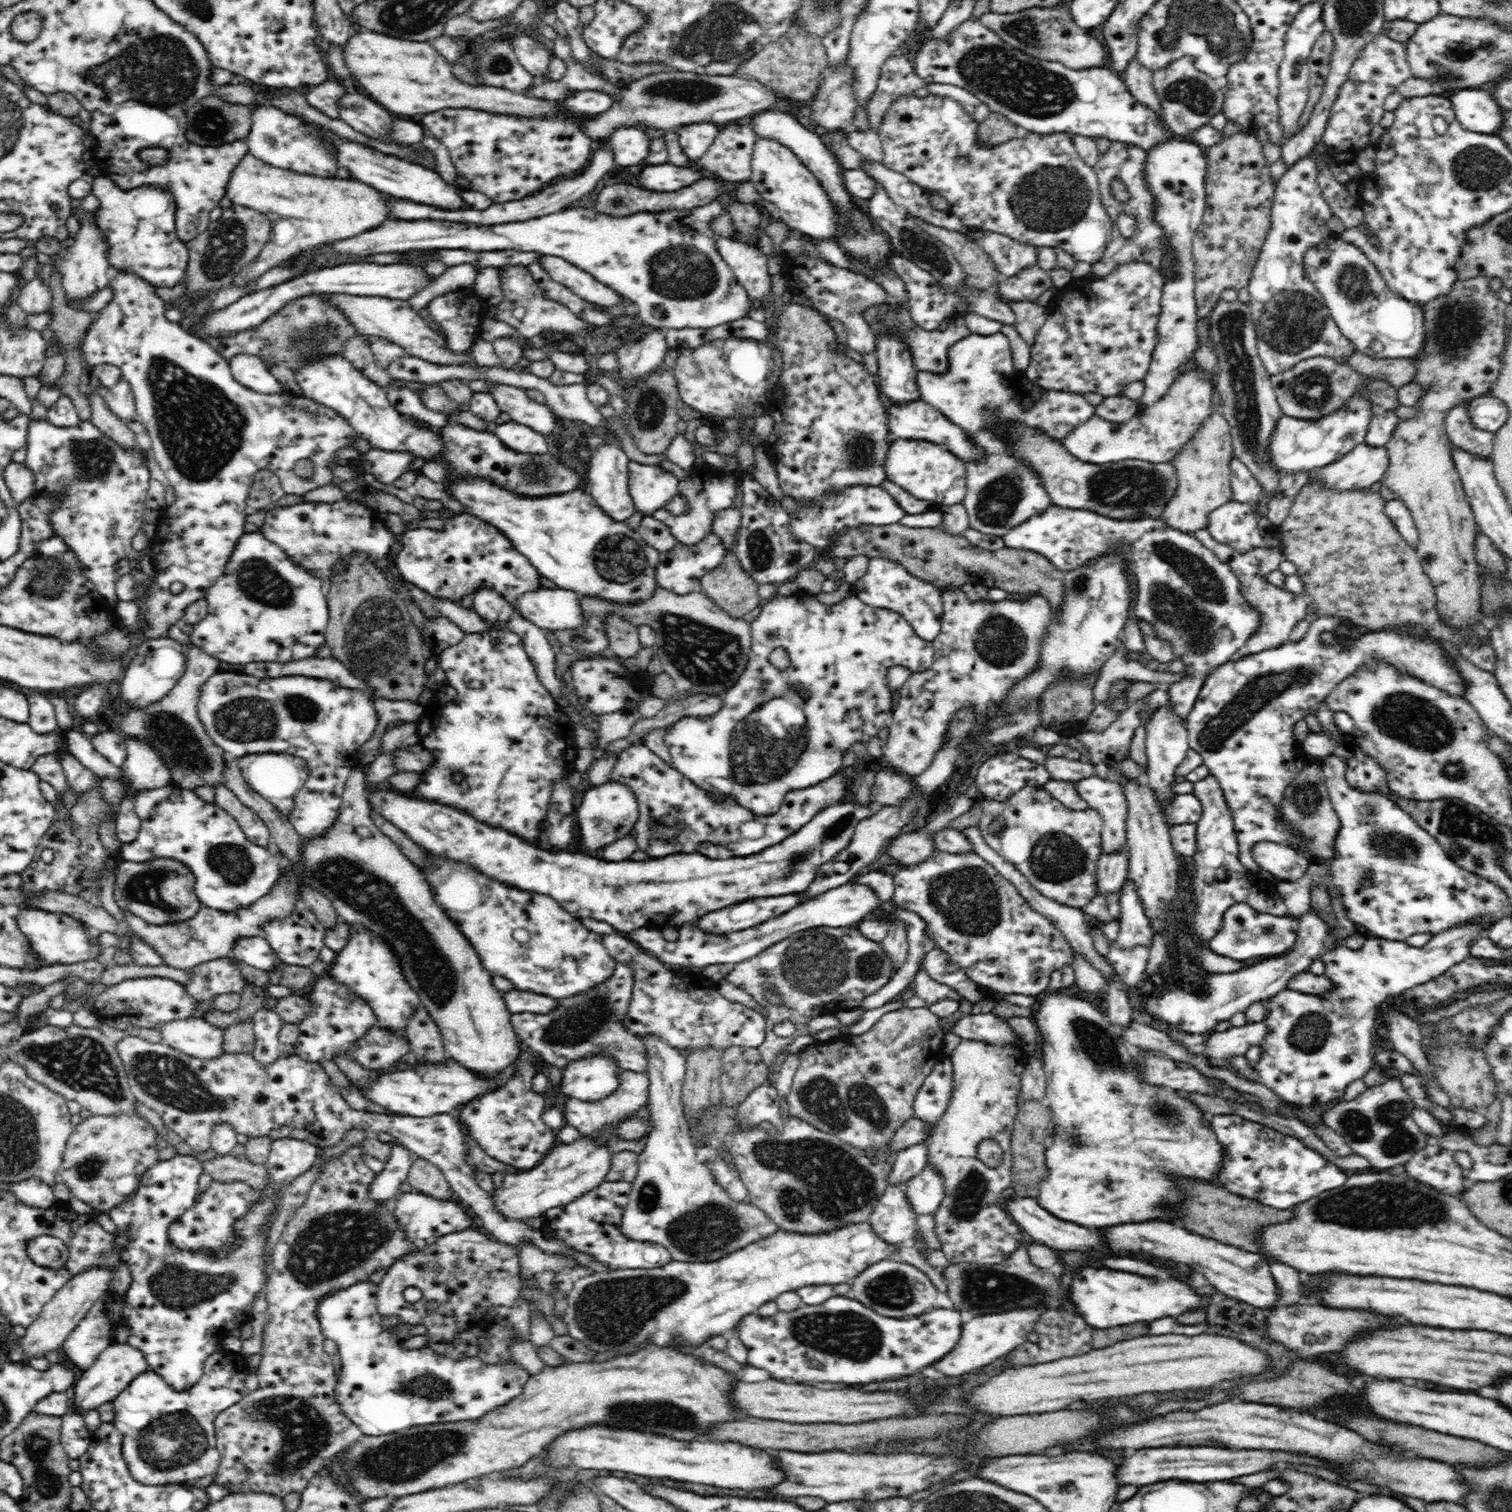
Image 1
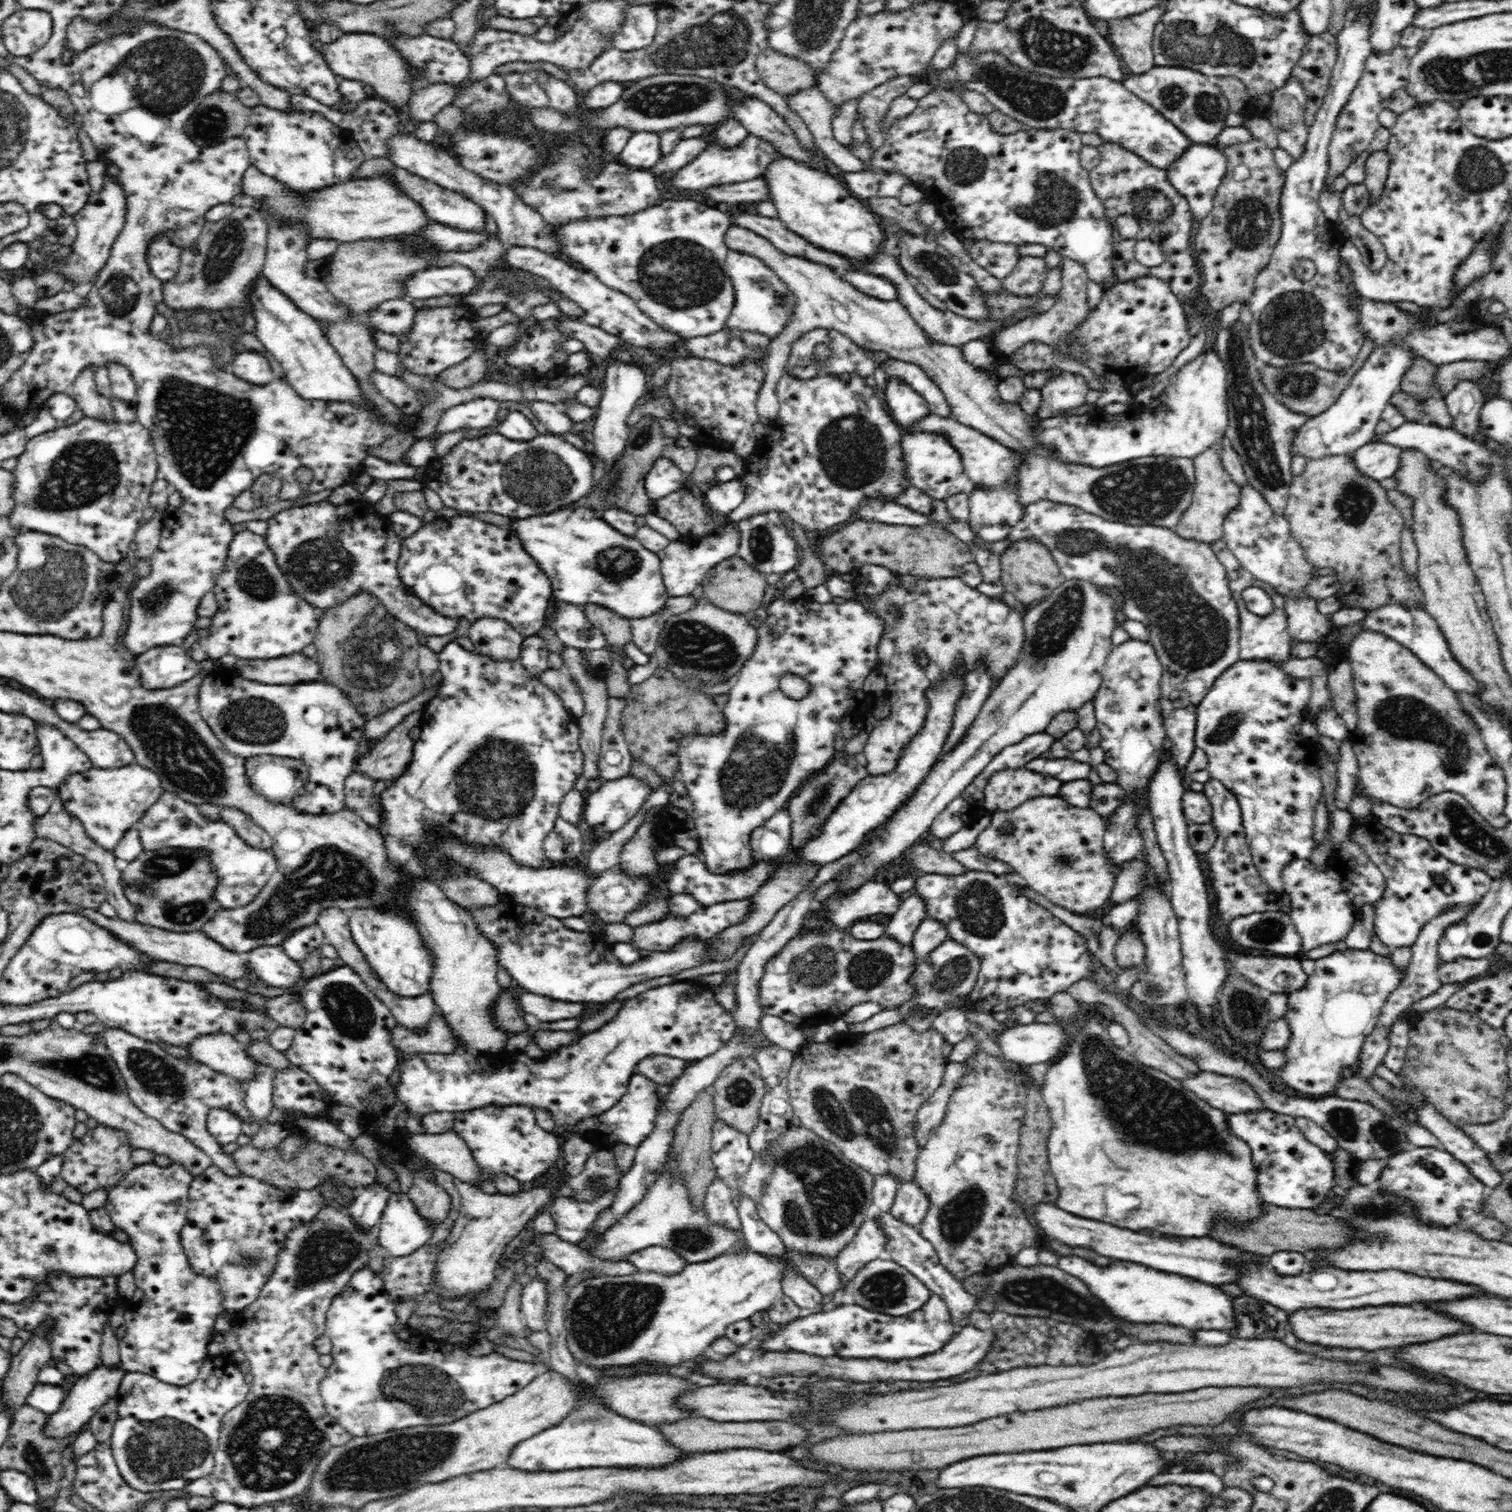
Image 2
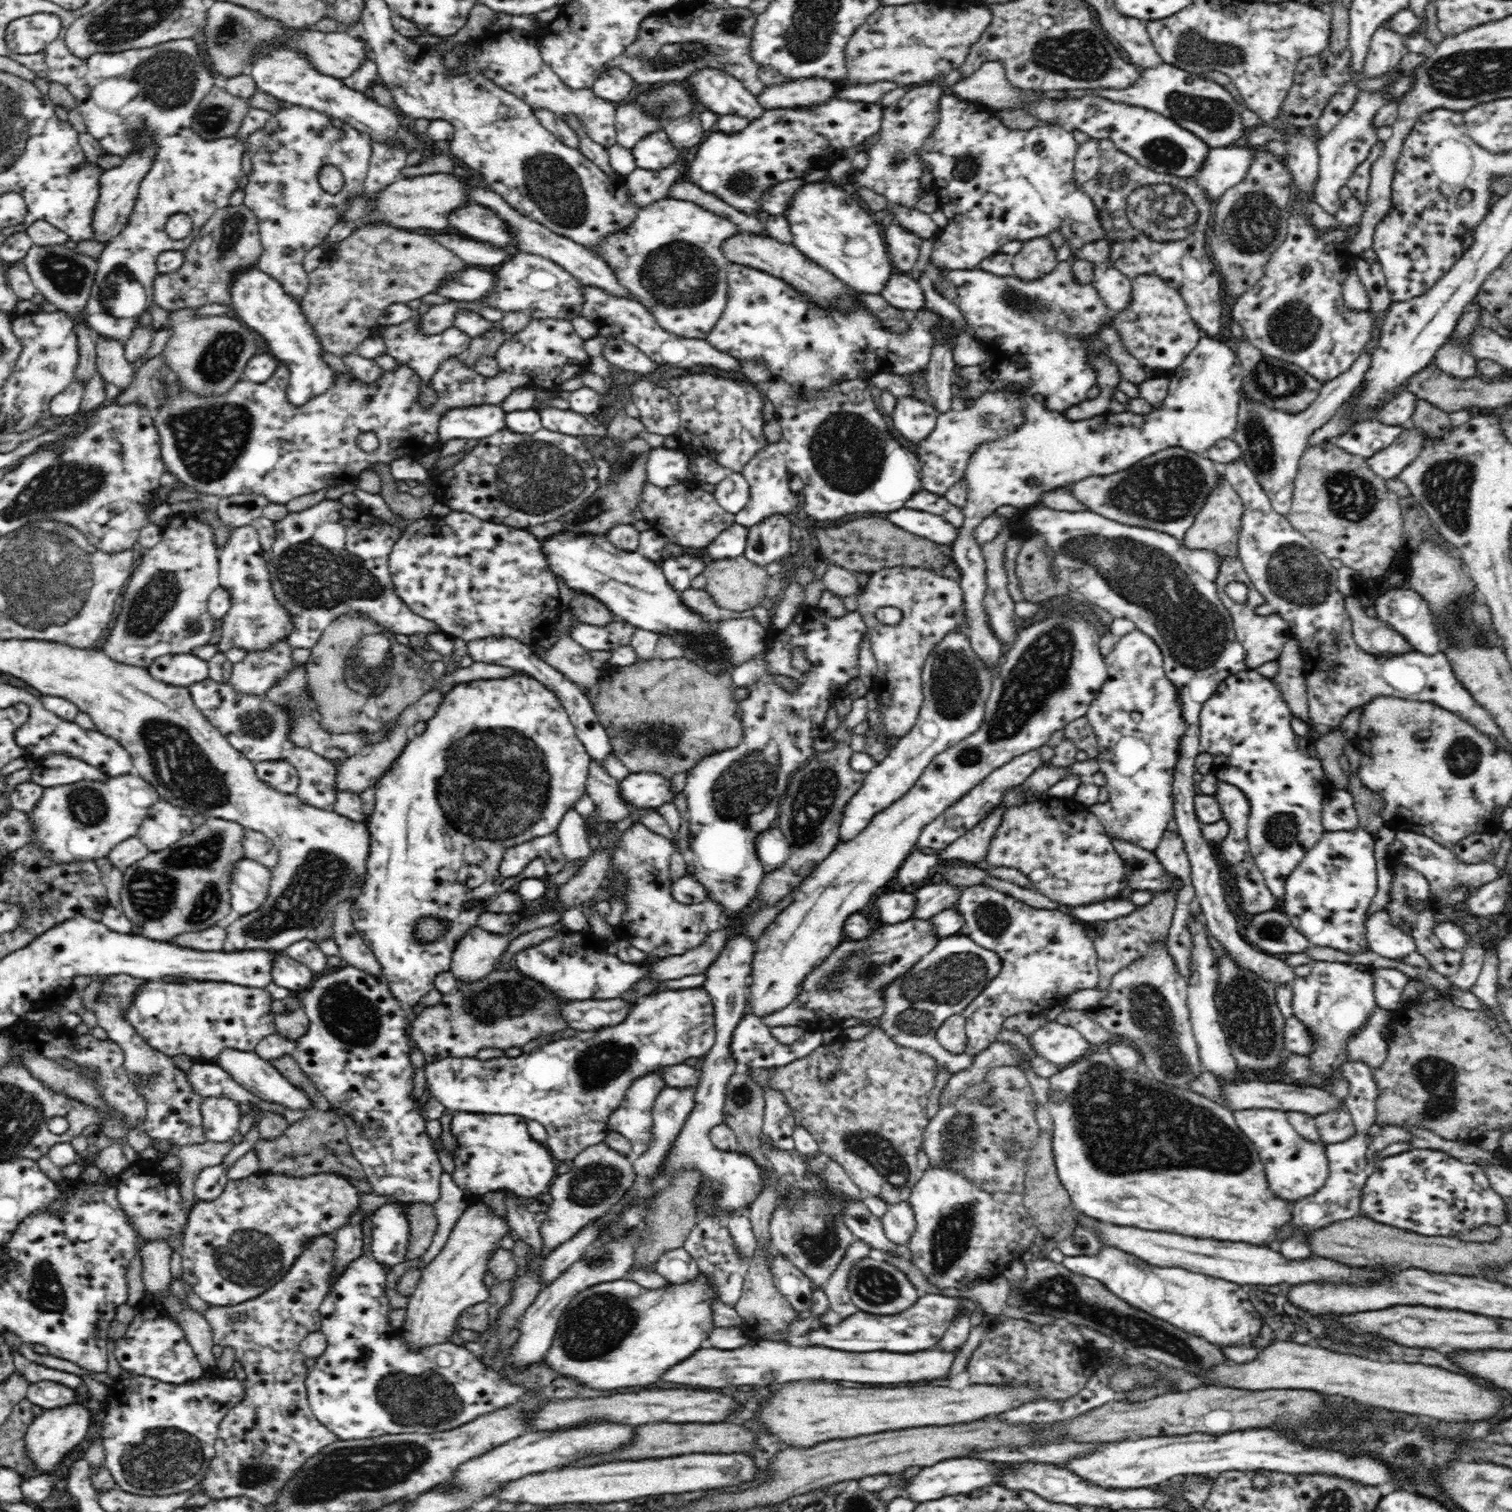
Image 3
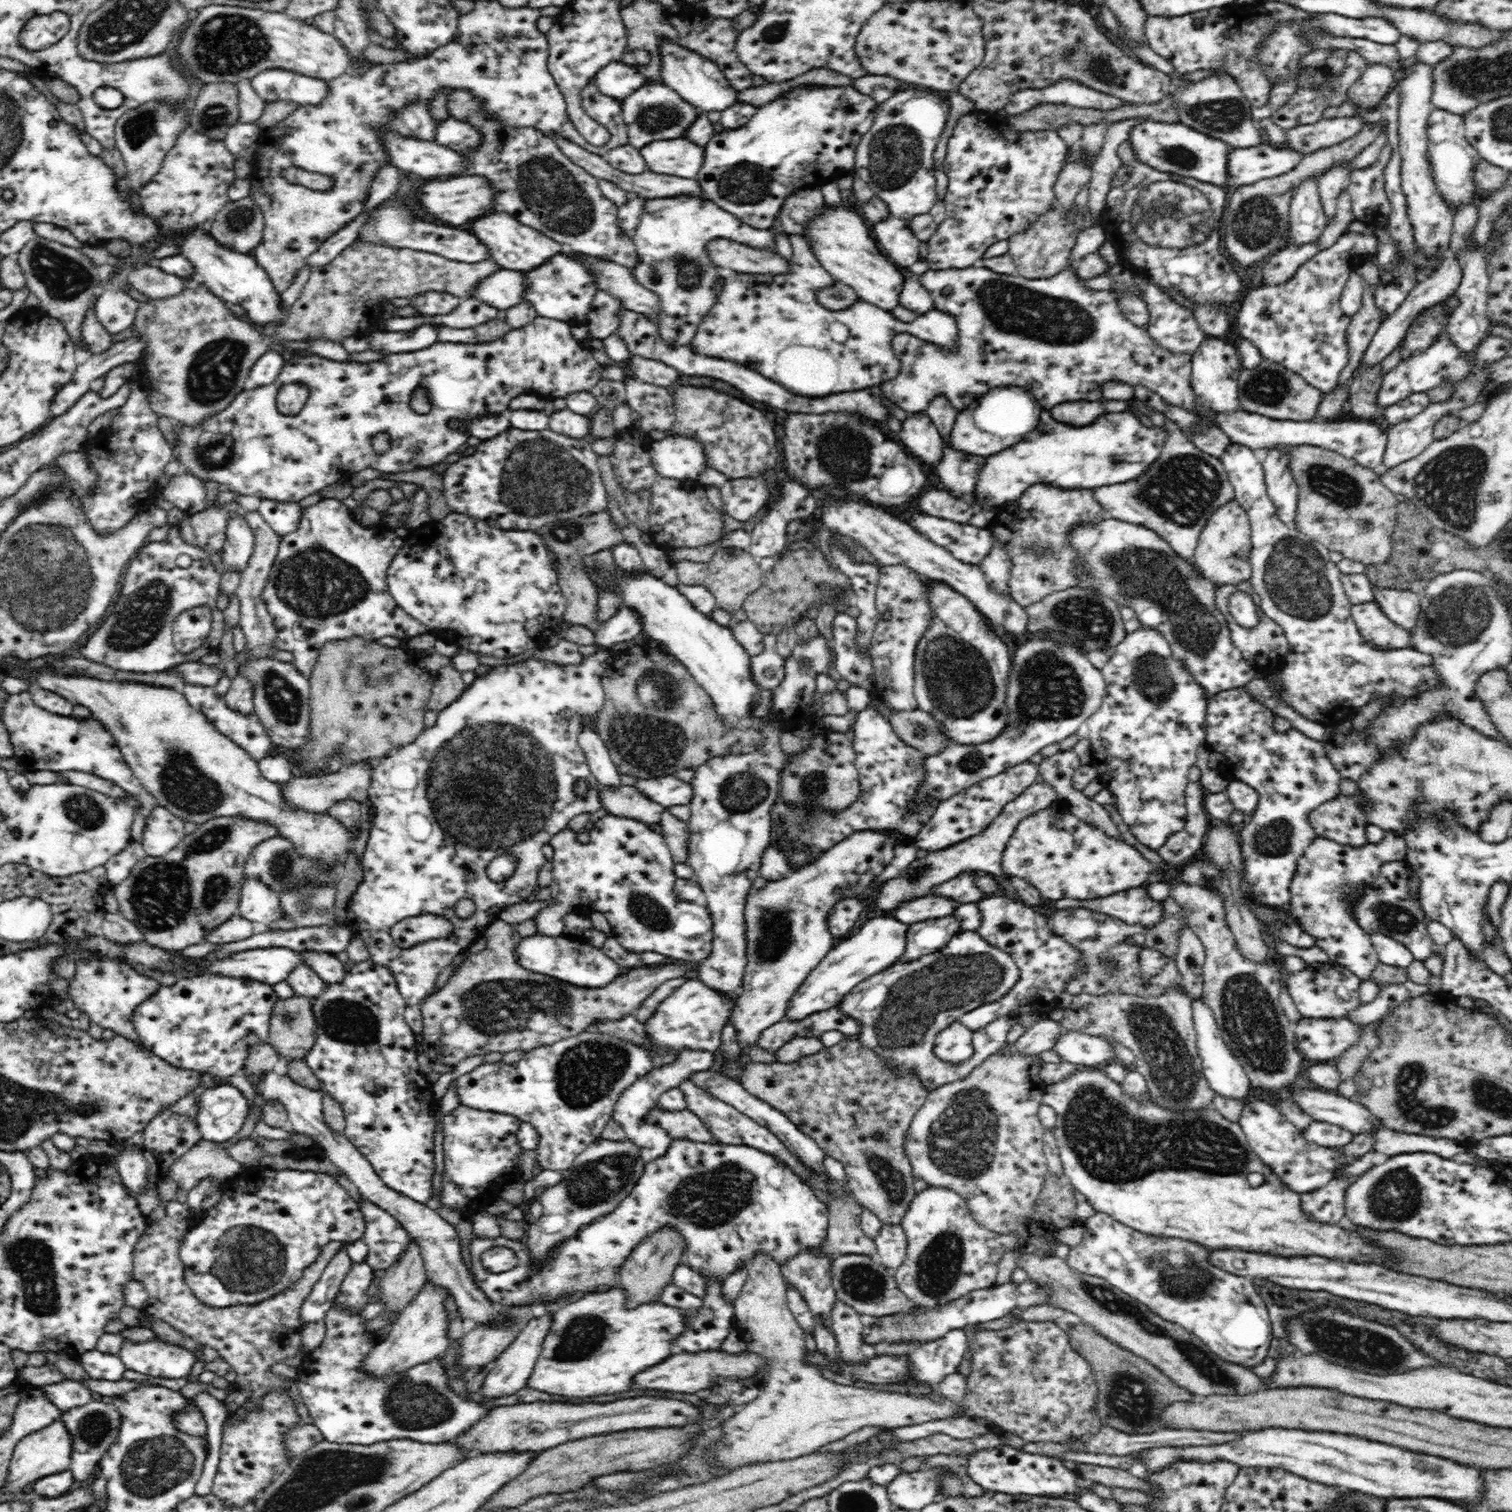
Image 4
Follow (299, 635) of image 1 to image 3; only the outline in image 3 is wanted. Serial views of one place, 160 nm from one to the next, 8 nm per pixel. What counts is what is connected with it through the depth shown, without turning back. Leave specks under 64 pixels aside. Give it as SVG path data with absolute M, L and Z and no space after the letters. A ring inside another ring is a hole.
M240 526L229 532L226 544L218 551L220 585L232 595L232 606L223 618L221 640L217 652L229 648L264 650L276 640L285 640L292 632L292 621L288 611L278 603L272 591L268 575L268 556L262 551L259 534L250 526Z

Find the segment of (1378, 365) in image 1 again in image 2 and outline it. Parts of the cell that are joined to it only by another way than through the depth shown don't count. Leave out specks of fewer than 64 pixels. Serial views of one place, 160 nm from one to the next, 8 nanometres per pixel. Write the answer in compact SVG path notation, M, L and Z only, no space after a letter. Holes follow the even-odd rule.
M1416 357L1411 369L1403 376L1400 390L1404 390L1411 395L1416 396L1420 401L1426 399L1442 399L1446 394L1441 394L1439 390L1439 384L1435 382L1435 376L1438 370L1438 366L1433 362L1430 362L1427 358Z

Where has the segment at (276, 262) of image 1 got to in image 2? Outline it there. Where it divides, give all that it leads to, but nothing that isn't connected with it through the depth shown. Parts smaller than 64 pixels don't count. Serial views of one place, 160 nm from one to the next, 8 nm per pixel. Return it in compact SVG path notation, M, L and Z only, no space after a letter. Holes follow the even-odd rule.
M250 165L244 173L242 179L243 192L245 192L248 198L255 198L255 200L261 200L265 204L271 206L271 210L281 216L283 220L303 220L303 224L307 224L311 228L311 238L330 238L332 241L353 242L356 240L364 240L364 238L385 238L401 237L404 235L412 235L419 230L425 229L432 221L423 210L423 206L416 202L409 194L405 193L405 190L401 189L399 182L393 178L393 175L382 175L364 177L358 179L352 179L345 183L334 185L331 187L324 187L315 193L312 193L307 201L304 201L302 197L290 193L290 191L284 191L282 185L276 181L276 179L262 173L258 170L258 167Z

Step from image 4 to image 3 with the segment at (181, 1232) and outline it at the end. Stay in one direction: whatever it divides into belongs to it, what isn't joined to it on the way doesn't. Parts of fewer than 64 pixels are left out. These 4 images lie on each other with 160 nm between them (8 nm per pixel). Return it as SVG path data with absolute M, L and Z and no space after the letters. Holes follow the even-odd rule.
M322 1235L315 1238L309 1243L306 1243L303 1247L302 1254L295 1258L291 1269L277 1282L274 1286L271 1286L264 1294L258 1295L256 1298L248 1301L241 1302L234 1306L214 1306L209 1305L206 1310L201 1312L202 1317L208 1321L210 1329L212 1329L212 1342L218 1344L218 1346L230 1346L235 1350L235 1360L238 1361L246 1373L246 1378L242 1380L244 1385L244 1395L242 1401L236 1404L234 1408L226 1414L226 1417L220 1422L217 1440L215 1443L215 1457L211 1460L210 1469L207 1471L204 1480L202 1480L196 1489L205 1492L214 1500L220 1500L220 1498L234 1498L236 1496L247 1496L260 1504L266 1505L276 1500L276 1492L282 1489L292 1478L292 1475L296 1473L308 1458L314 1456L316 1453L320 1453L324 1446L329 1446L339 1440L338 1436L330 1433L312 1413L309 1406L308 1399L306 1398L306 1370L303 1362L305 1360L304 1354L300 1350L300 1342L304 1340L306 1334L310 1334L310 1331L320 1331L320 1304L328 1294L331 1286L328 1285L328 1278L330 1278L330 1272L332 1272L332 1254L334 1254L334 1239L332 1235Z

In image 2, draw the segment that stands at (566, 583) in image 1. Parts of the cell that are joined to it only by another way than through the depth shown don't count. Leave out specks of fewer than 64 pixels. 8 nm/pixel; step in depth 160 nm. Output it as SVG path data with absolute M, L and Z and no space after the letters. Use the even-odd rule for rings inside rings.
M568 507L560 512L554 512L554 514L546 514L546 516L536 516L536 518L528 518L528 520L515 520L514 524L511 527L512 530L515 530L515 533L518 535L518 538L522 541L526 552L531 554L531 557L538 563L538 566L543 570L544 573L550 578L552 582L553 596L555 598L555 604L558 603L568 603L569 605L579 605L584 604L594 604L606 607L610 610L613 610L615 613L618 613L621 617L627 619L643 619L650 618L653 614L660 612L667 603L667 600L670 598L668 592L666 591L666 586L663 582L663 577L661 573L661 562L658 555L654 551L646 550L646 547L642 546L642 543L634 538L630 538L618 530L611 528L607 525L604 520L601 520L601 517L597 517L595 512L589 510L589 508L574 508Z

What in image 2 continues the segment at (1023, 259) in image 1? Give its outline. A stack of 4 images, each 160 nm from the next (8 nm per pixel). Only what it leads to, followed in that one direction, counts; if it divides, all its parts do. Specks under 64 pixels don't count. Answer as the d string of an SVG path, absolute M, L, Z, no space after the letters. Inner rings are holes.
M976 242L964 245L973 261L999 280L1011 274L1021 257L1017 246L1012 244Z

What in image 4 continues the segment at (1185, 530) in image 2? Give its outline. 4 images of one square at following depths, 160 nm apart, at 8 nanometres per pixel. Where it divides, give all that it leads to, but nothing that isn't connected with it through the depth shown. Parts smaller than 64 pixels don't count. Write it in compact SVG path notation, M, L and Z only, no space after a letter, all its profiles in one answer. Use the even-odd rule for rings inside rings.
M1237 501L1228 502L1218 508L1202 526L1198 544L1194 553L1195 566L1203 577L1218 589L1222 586L1236 586L1242 582L1251 582L1253 566L1250 564L1251 525L1246 512Z

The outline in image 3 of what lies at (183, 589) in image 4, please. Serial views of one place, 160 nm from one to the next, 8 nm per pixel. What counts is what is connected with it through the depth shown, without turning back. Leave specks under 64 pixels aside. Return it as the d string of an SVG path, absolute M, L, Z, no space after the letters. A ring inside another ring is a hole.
M174 515L163 530L162 540L154 548L148 548L137 562L122 596L120 614L116 616L114 628L104 642L106 646L102 646L104 654L116 662L149 670L149 666L161 656L190 654L195 648L208 644L210 638L214 637L215 619L208 612L207 600L221 586L219 578L218 550L214 545L211 527L199 522L196 517L183 520ZM194 622L199 628L192 633L191 625Z

